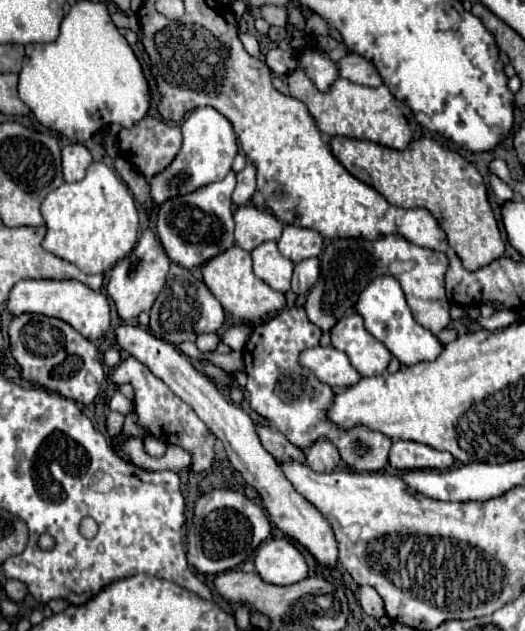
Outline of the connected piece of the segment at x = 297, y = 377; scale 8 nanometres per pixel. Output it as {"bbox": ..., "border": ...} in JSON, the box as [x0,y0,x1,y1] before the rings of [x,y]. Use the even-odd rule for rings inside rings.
{"bbox":[243,306,391,472],"border":[[[291,306],[275,314],[271,320],[257,324],[243,348],[243,360],[247,364],[247,386],[251,408],[267,418],[271,426],[275,426],[293,446],[305,450],[317,440],[327,438],[331,440],[341,458],[359,472],[379,472],[387,464],[389,450],[391,450],[391,438],[375,432],[367,426],[353,426],[353,428],[341,428],[339,424],[331,422],[329,410],[333,406],[335,392],[329,384],[323,384],[313,372],[303,368],[299,364],[301,352],[307,348],[319,346],[321,330],[315,326],[309,318],[303,306]],[[353,444],[365,444],[369,448],[367,456],[357,456],[353,452]]]}

